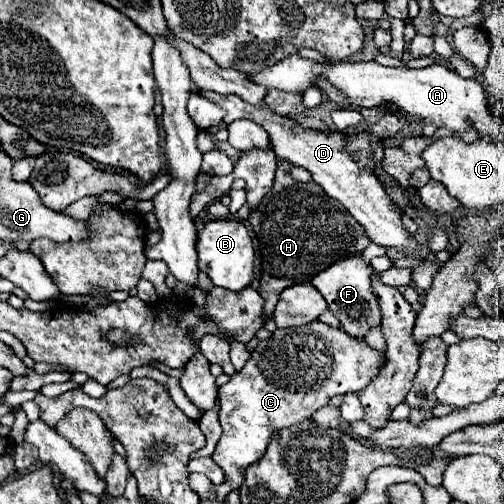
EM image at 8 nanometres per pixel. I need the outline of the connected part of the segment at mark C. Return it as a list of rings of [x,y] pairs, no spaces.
[[[321,321],[299,327],[277,329],[269,339],[259,341],[245,367],[239,373],[235,373],[229,383],[219,387],[219,401],[221,401],[219,421],[223,427],[223,435],[215,447],[213,459],[225,471],[227,481],[223,485],[215,485],[209,479],[200,479],[196,473],[192,473],[188,477],[189,486],[199,495],[201,501],[223,501],[229,495],[229,491],[241,487],[239,467],[249,467],[251,463],[257,463],[265,455],[265,449],[273,433],[287,429],[293,423],[311,419],[311,415],[321,407],[325,407],[329,399],[335,395],[357,393],[365,389],[369,381],[379,373],[379,369],[381,369],[381,357],[365,341],[357,341],[345,335],[345,331],[329,327]]]

